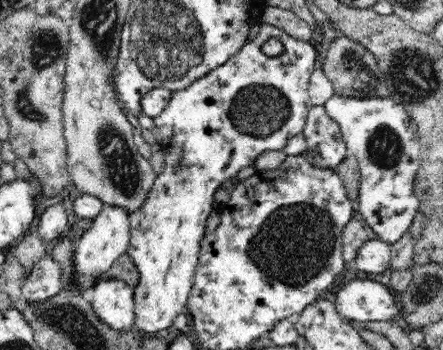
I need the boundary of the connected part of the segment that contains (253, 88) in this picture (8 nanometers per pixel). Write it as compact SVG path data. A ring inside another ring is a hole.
M264 24L261 26L257 36L244 44L236 55L230 56L230 59L227 59L226 63L215 67L200 79L194 80L194 83L191 83L186 89L173 91L172 97L170 97L170 101L168 101L168 104L162 110L162 113L160 113L158 117L153 118L155 126L160 129L160 137L162 137L160 144L165 155L165 164L163 170L157 174L142 207L139 207L136 211L130 212L128 217L131 238L127 254L133 259L133 262L139 271L138 286L133 288L135 304L134 313L136 315L135 325L139 330L146 333L155 333L164 329L172 330L174 319L178 315L185 313L185 307L187 306L193 287L194 274L198 267L198 259L200 259L202 239L204 239L204 235L206 234L207 219L213 210L212 203L215 201L214 193L216 193L218 189L226 189L232 186L232 177L236 177L240 169L244 169L244 167L248 167L248 165L255 165L256 158L259 155L262 155L264 151L282 151L284 147L286 147L288 139L292 139L294 135L302 133L310 108L313 106L308 93L308 85L314 67L316 67L316 49L310 44L310 41L290 37L285 31L278 29L273 25ZM272 41L283 46L280 55L272 56L262 51L264 43Z

